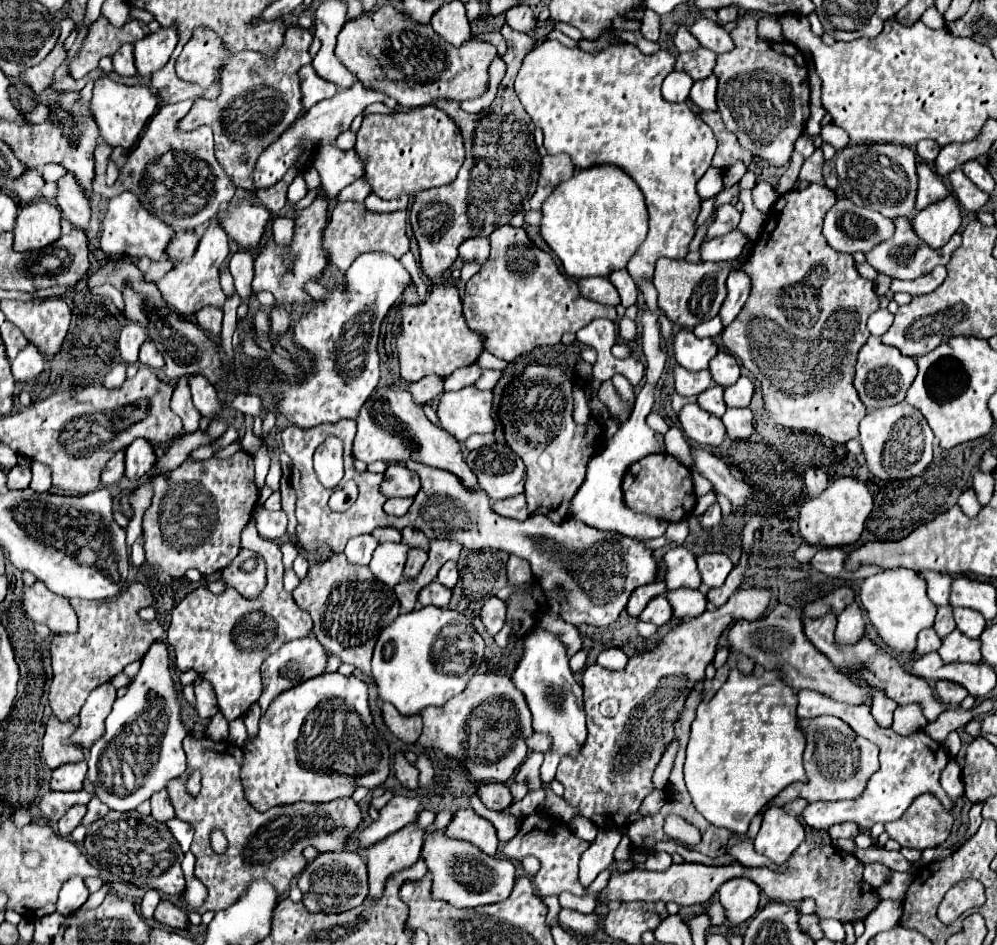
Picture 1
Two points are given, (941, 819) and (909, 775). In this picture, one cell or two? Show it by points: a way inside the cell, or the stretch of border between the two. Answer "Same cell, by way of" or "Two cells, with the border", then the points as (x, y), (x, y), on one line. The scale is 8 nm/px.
Two cells, with the border (885, 824), (900, 819), (902, 815), (905, 815), (914, 799), (926, 793), (935, 795), (944, 804), (944, 807), (951, 811)

